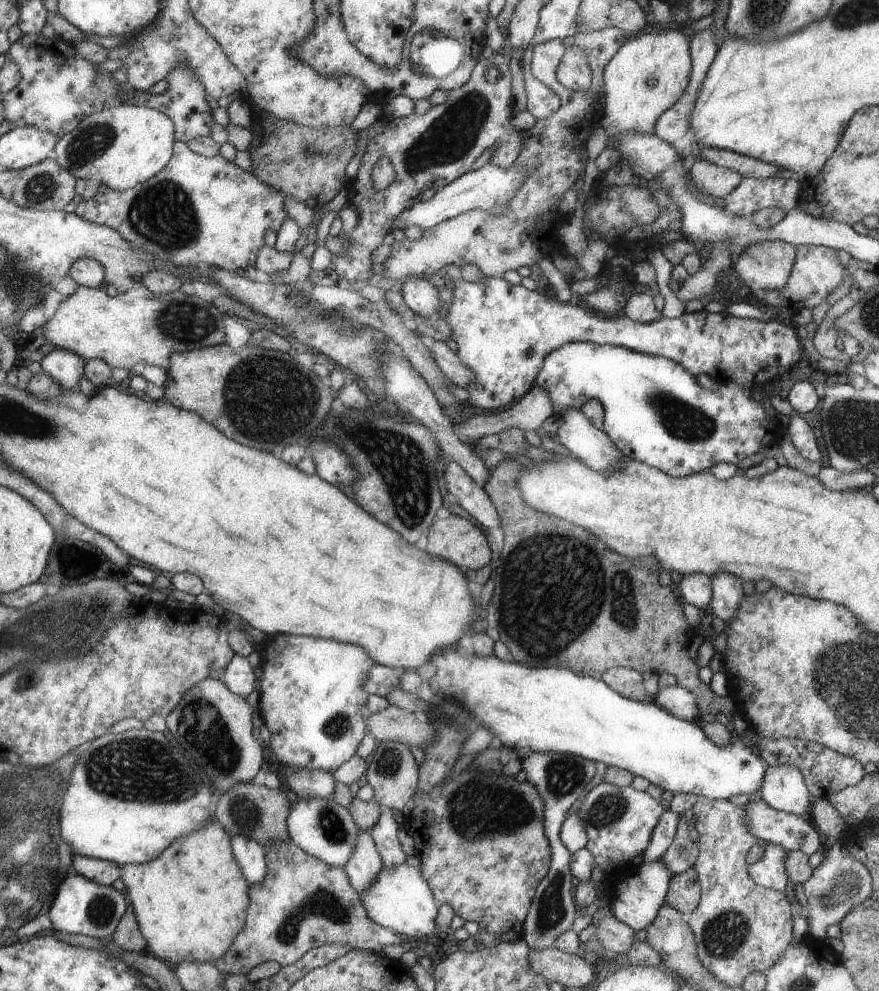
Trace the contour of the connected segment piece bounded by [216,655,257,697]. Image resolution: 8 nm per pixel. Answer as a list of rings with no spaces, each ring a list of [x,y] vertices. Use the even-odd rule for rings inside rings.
[[[234,655],[229,664],[216,676],[221,682],[224,682],[231,692],[242,694],[246,697],[252,690],[255,690],[255,676],[253,669],[247,662],[247,658]]]

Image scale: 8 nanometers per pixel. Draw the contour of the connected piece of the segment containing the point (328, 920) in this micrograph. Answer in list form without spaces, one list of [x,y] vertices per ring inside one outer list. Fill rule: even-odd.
[[[275,841],[263,846],[265,874],[261,882],[249,886],[250,904],[246,910],[246,922],[235,942],[223,958],[213,964],[224,974],[246,975],[252,967],[263,961],[273,960],[281,967],[290,965],[302,957],[309,949],[321,945],[349,945],[360,951],[377,951],[388,944],[402,944],[403,939],[391,929],[375,924],[366,913],[358,891],[350,885],[350,879],[343,867],[324,863],[313,855],[307,854],[293,841]]]

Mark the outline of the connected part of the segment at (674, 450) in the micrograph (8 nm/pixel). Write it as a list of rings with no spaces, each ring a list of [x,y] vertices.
[[[587,341],[566,342],[566,344],[558,346],[557,349],[553,349],[543,357],[541,370],[538,372],[538,376],[535,377],[535,384],[547,393],[555,415],[563,413],[566,409],[579,411],[585,401],[591,398],[597,399],[604,410],[602,426],[599,429],[622,451],[623,456],[656,468],[672,477],[686,477],[687,475],[701,473],[707,471],[710,466],[717,464],[717,462],[727,462],[727,464],[736,465],[740,460],[751,456],[751,454],[757,452],[760,448],[768,447],[772,444],[778,445],[786,432],[783,418],[780,418],[777,413],[770,411],[767,405],[761,405],[751,400],[749,396],[750,390],[746,387],[738,387],[731,381],[717,382],[717,390],[710,391],[704,389],[704,387],[700,387],[694,375],[691,375],[683,366],[671,359],[646,355],[645,353],[635,352],[628,348],[615,345],[598,345]]]

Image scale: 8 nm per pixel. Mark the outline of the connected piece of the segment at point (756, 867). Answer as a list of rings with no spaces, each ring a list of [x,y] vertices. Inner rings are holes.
[[[767,843],[762,856],[753,864],[747,864],[748,874],[759,886],[783,892],[788,880],[784,862],[786,851],[778,844]]]

